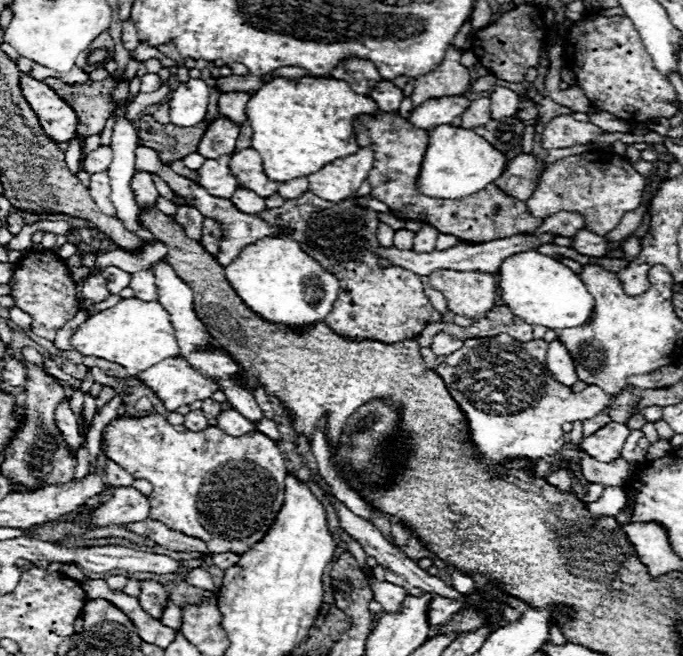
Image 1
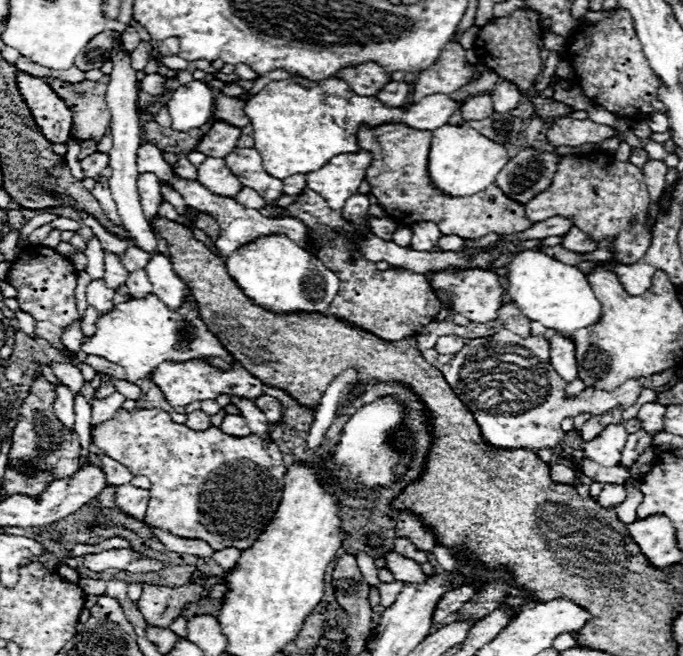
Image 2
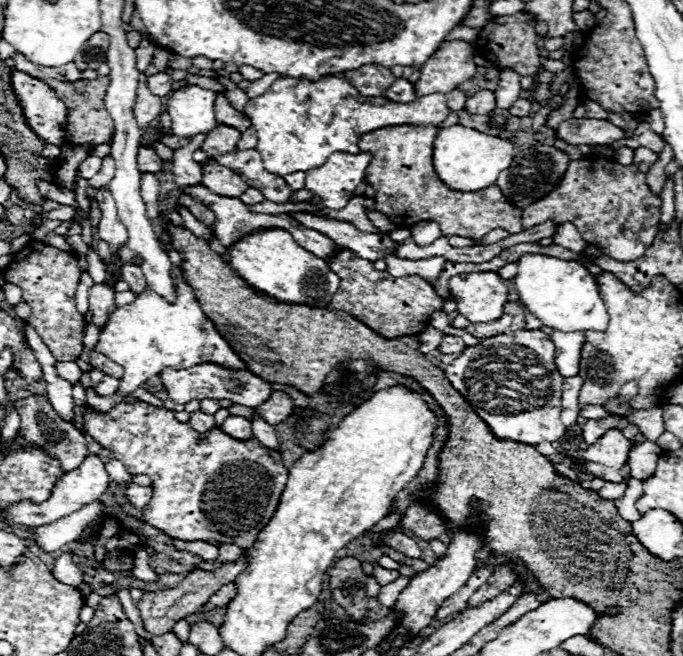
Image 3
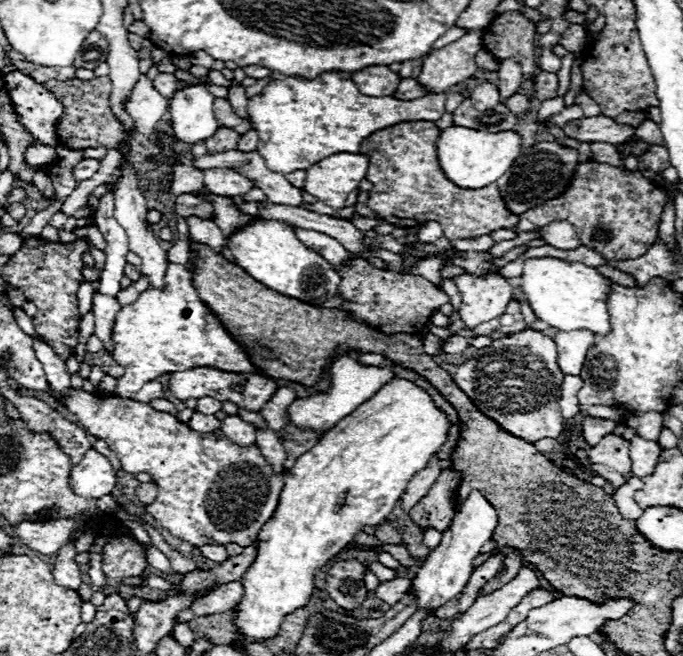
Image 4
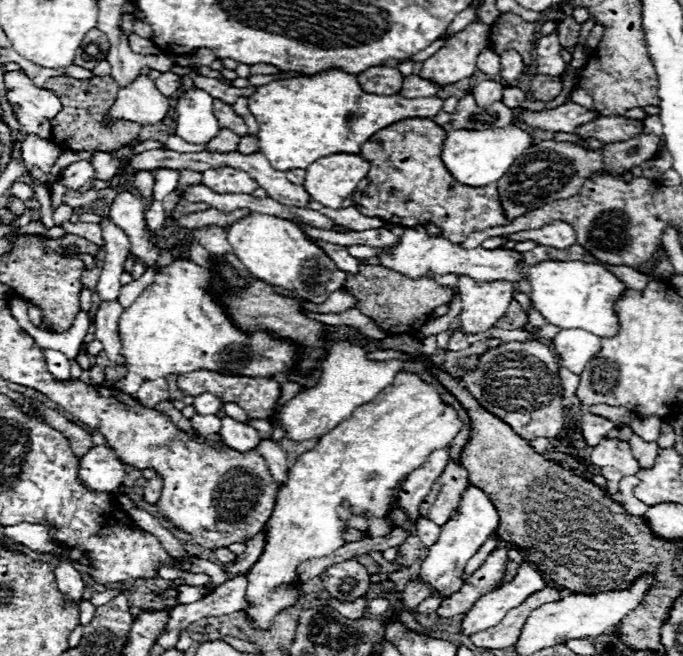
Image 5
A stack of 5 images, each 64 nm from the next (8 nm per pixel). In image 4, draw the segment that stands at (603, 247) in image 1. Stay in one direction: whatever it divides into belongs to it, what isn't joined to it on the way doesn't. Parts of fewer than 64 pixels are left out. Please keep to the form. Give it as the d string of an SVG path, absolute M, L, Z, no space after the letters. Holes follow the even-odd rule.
M552 222L542 228L542 238L558 250L576 250L580 246L578 232L570 222Z

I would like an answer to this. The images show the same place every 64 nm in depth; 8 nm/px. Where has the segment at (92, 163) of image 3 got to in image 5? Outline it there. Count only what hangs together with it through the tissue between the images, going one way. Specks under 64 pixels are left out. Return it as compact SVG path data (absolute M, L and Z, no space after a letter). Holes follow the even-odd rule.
M82 160L82 162L74 162L70 166L64 168L64 184L74 190L82 184L86 184L88 180L94 178L94 166L92 162L88 164L88 160Z

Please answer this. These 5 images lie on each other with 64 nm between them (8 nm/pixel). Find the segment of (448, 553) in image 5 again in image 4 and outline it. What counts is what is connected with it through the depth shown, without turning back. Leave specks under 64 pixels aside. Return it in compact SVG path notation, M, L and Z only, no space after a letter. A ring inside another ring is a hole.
M470 492L466 502L462 504L460 512L454 516L450 528L442 534L442 542L438 548L434 548L426 562L422 562L418 574L412 578L410 594L416 598L416 608L426 608L430 614L446 604L450 598L454 598L462 588L468 584L468 578L474 570L472 562L482 550L482 546L492 538L492 532L496 528L496 512L488 504L488 500L480 492Z

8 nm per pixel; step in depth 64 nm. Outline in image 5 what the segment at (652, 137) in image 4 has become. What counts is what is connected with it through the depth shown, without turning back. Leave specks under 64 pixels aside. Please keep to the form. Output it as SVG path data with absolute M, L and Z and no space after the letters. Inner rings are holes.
M650 115L644 118L644 128L642 134L654 134L654 136L662 136L662 124L659 115Z

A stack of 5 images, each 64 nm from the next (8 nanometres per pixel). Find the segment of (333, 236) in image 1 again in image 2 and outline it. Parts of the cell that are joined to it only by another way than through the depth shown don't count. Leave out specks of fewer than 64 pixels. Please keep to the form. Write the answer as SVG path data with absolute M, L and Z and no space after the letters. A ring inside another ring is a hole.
M306 188L306 192L296 198L296 202L284 206L282 214L278 214L278 218L286 216L292 216L306 226L314 256L322 260L326 268L336 272L342 282L336 300L328 308L328 316L336 316L338 320L370 332L386 342L396 342L408 336L416 336L440 312L440 300L436 298L426 276L394 268L380 272L374 262L366 260L358 252L356 242L346 238L348 234L368 236L372 232L360 232L352 222L344 218L342 210L332 210L326 200L322 200L322 196L318 196L316 192L310 192Z

